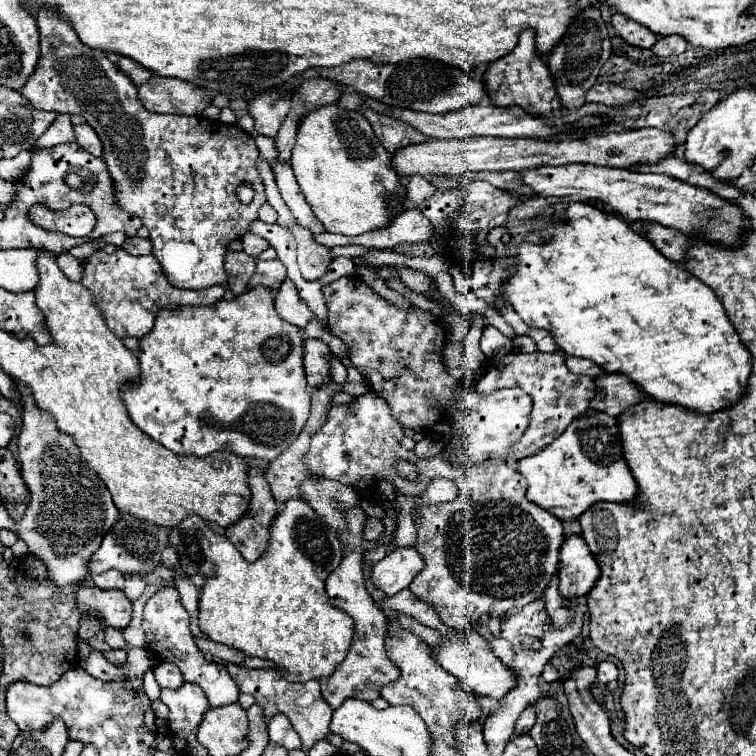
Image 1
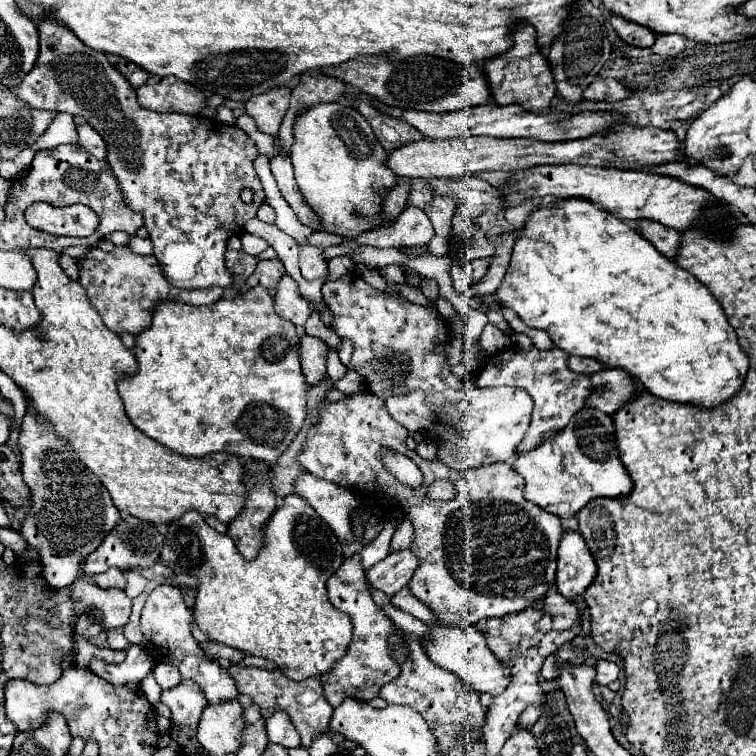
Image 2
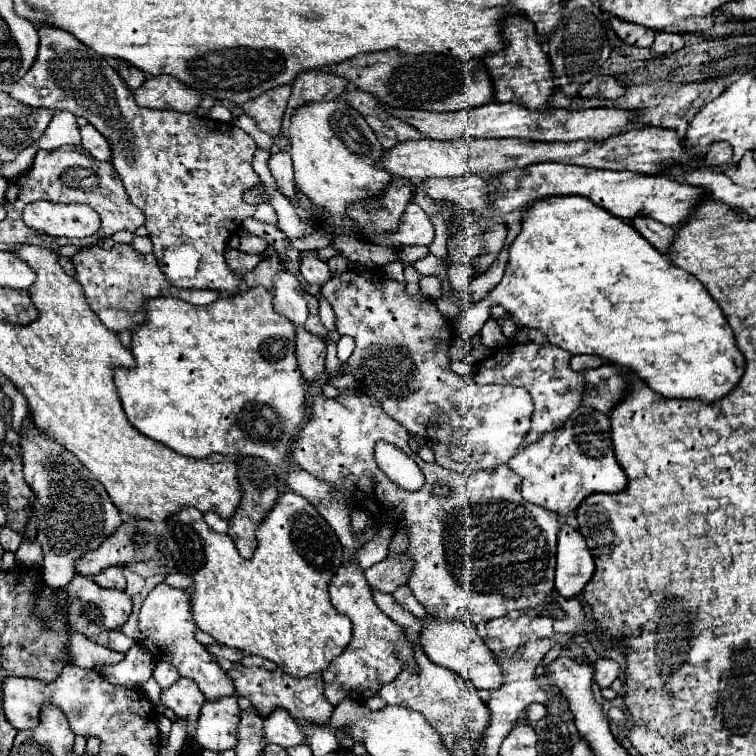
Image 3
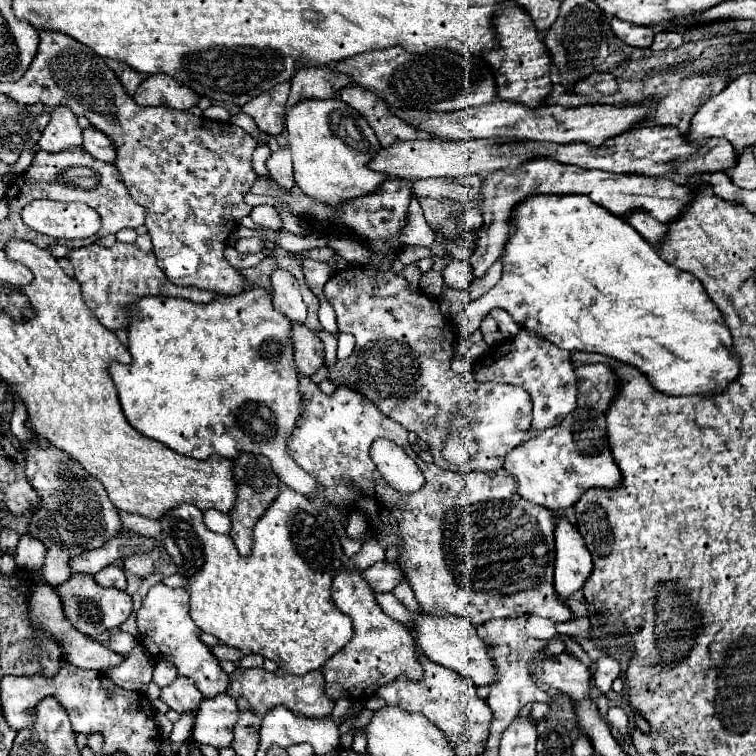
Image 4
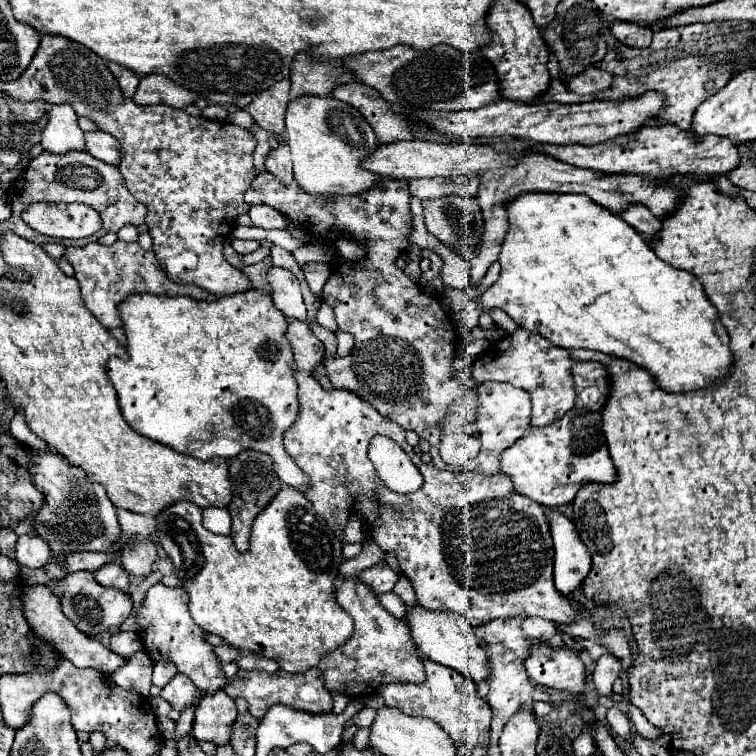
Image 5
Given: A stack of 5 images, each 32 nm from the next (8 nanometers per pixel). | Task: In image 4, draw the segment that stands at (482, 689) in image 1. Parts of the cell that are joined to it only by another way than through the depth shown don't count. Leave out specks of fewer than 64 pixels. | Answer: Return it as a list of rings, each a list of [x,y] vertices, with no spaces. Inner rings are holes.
[[[414,614],[414,632],[416,644],[422,654],[426,654],[432,662],[438,662],[444,668],[456,670],[464,678],[468,678],[474,686],[492,686],[498,680],[496,666],[488,656],[484,640],[476,634],[476,628],[462,620],[460,616],[430,616],[430,614]]]

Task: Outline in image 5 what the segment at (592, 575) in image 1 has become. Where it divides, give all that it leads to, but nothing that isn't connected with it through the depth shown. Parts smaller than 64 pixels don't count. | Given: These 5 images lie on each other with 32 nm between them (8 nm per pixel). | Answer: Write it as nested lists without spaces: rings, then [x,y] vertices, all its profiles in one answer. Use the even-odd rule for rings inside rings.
[[[548,510],[554,540],[554,584],[562,596],[570,596],[588,576],[592,558],[576,526],[556,510]]]

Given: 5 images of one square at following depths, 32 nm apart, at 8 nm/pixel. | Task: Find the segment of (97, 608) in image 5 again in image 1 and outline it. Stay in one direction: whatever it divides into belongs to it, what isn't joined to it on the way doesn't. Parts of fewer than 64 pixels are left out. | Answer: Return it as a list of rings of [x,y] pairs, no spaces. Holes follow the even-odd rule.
[[[82,584],[82,588],[78,588],[78,606],[82,608],[82,628],[78,636],[84,642],[108,626],[124,630],[132,620],[132,602],[122,590],[100,590]]]

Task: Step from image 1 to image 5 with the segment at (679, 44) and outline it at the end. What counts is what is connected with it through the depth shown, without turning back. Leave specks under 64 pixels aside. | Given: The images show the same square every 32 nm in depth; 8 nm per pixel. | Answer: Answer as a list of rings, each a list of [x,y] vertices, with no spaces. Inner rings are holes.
[[[662,28],[654,34],[654,40],[650,44],[652,50],[662,50],[662,48],[674,48],[680,42],[680,32],[678,28]]]

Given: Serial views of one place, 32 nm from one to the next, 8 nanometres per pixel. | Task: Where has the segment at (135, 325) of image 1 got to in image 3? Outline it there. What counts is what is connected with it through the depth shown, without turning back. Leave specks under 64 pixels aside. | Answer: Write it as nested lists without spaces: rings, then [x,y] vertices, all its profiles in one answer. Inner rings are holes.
[[[116,244],[112,250],[90,246],[90,248],[84,248],[80,254],[72,256],[72,262],[76,266],[76,280],[82,284],[90,308],[100,316],[102,324],[110,328],[112,332],[124,332],[124,330],[132,332],[142,322],[146,322],[144,304],[150,298],[172,296],[172,298],[186,300],[188,304],[196,304],[196,306],[212,304],[220,298],[220,290],[174,288],[166,280],[162,270],[158,268],[156,258],[152,254],[138,254],[136,250],[132,250],[130,244]]]

